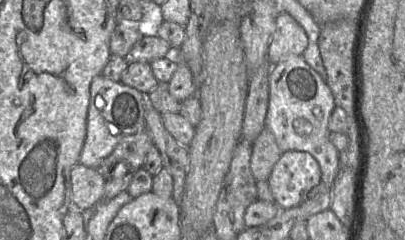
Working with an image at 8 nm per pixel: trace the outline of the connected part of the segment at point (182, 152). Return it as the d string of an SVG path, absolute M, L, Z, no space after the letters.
M148 104L146 129L158 149L165 168L173 179L173 199L181 205L189 167L189 148L184 147L166 130L160 112Z

